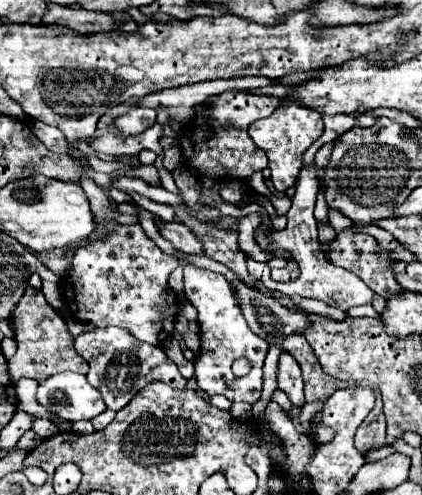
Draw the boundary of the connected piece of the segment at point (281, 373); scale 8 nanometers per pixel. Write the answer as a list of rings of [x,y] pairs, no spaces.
[[[280,354],[280,366],[278,366],[278,388],[288,394],[292,406],[304,406],[304,382],[300,368],[296,360],[290,354]]]

